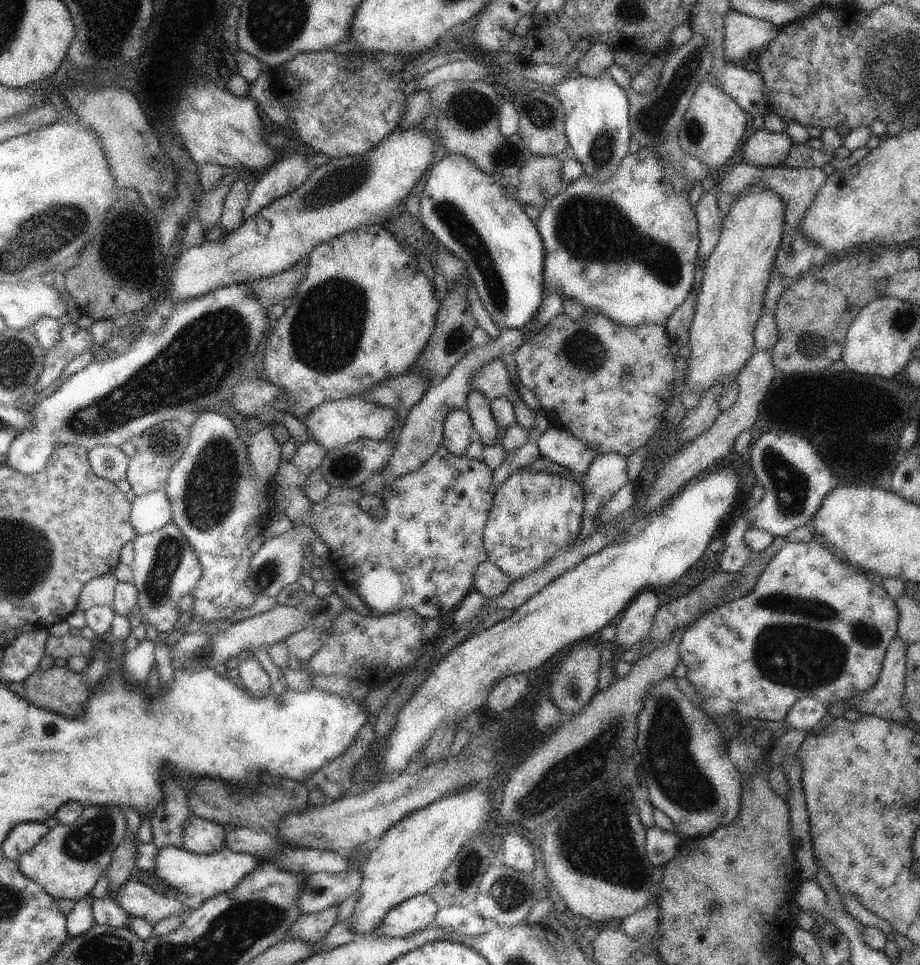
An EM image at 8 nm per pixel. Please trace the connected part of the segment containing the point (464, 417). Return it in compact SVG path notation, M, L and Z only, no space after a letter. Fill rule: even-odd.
M466 408L449 410L443 422L441 445L453 455L464 457L471 443L472 428L473 424Z

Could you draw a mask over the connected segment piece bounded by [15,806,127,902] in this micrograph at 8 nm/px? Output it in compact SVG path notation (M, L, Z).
M88 806L82 812L82 816L79 816L72 824L65 825L59 822L40 839L40 842L34 848L24 852L15 861L20 874L41 887L43 886L53 899L70 898L76 902L90 894L98 879L106 875L111 863L111 854L124 838L126 828L126 819L120 808L110 806L110 808L100 810L96 806Z

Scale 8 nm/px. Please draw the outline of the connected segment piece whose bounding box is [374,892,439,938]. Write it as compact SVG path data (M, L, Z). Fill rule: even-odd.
M428 892L410 897L389 910L374 933L378 937L386 935L404 938L413 935L416 931L431 926L438 911L437 904Z

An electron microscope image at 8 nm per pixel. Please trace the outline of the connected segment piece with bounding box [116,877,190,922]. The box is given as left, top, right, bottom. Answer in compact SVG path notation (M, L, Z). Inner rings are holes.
M131 877L119 886L116 902L128 916L134 918L134 921L136 918L146 922L159 921L165 916L190 910L182 902L182 896L175 898L154 891L156 890Z

